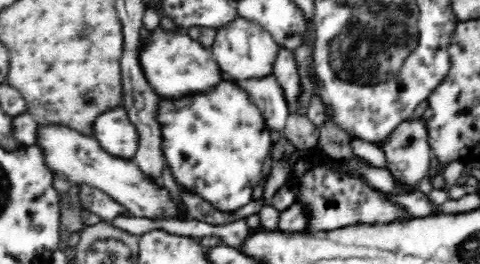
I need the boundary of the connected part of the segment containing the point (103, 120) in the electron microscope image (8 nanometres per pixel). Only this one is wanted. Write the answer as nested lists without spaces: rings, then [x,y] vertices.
[[[123,108],[101,114],[93,124],[93,137],[99,140],[103,150],[127,160],[132,159],[139,148],[139,134]]]

